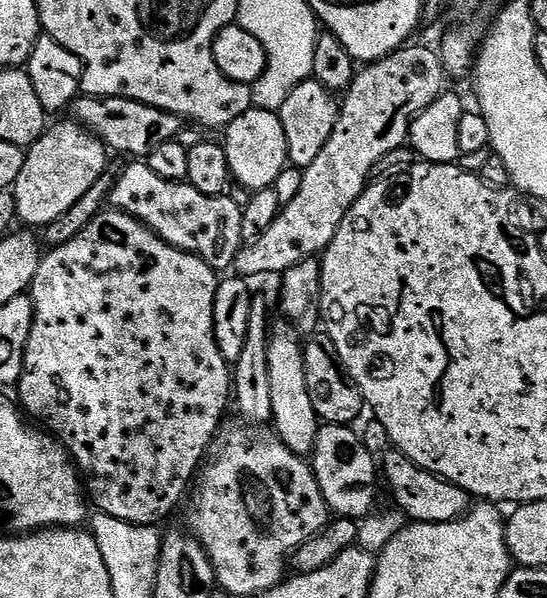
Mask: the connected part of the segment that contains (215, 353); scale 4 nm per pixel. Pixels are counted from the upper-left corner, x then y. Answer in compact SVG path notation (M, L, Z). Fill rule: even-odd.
M103 210L80 230L80 234L76 234L76 238L72 238L72 242L64 242L64 246L59 248L50 248L43 255L36 270L36 278L30 283L28 295L34 303L34 321L32 334L28 334L24 370L16 385L17 399L21 407L27 413L30 411L39 420L37 423L69 452L70 459L74 461L84 481L89 503L93 507L95 504L103 516L120 518L133 524L157 525L157 520L164 519L181 502L186 487L188 492L200 465L211 451L210 443L222 424L226 403L229 405L232 400L232 368L220 354L214 337L214 303L220 283L220 276L214 270L214 264L164 242L136 218L123 212Z

